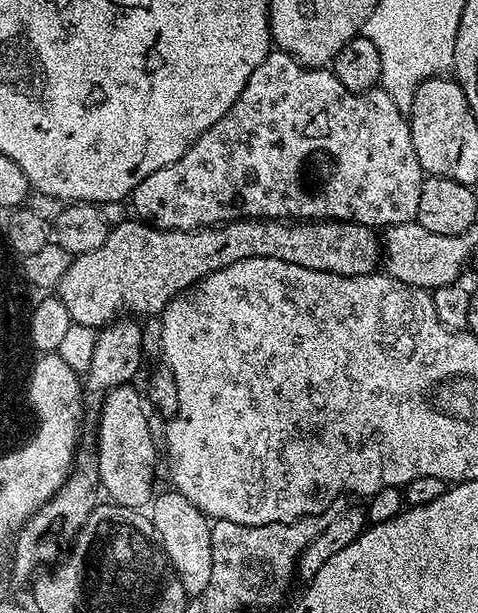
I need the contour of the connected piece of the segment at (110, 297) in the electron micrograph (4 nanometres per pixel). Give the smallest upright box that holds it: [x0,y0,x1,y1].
[57,218,381,330]

